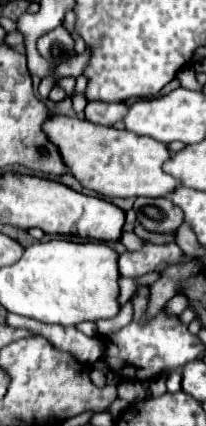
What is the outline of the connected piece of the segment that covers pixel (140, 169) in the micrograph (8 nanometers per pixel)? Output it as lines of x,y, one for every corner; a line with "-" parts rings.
50,115
42,131
52,141
66,161
66,169
78,183
104,197
164,197
180,183
162,171
162,163
170,157
166,145
150,137
130,133
126,129
92,125
86,119
72,119
64,115

